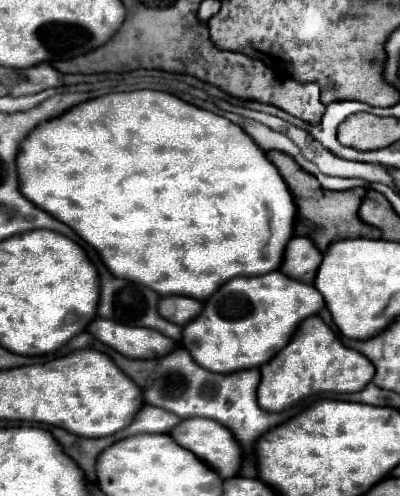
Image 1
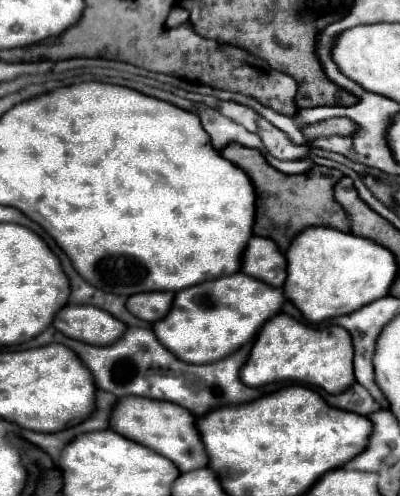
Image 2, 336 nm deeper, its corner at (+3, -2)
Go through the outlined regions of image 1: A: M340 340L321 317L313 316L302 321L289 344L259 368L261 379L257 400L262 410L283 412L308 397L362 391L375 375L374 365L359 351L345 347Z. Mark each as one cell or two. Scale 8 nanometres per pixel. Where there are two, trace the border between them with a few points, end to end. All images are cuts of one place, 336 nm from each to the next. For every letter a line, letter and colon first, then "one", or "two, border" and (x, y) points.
A: one

